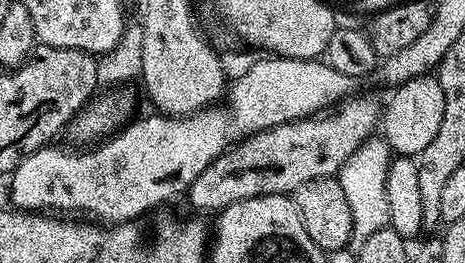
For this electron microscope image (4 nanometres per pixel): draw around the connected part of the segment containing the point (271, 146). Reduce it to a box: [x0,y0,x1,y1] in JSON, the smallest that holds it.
[190,94,383,213]

